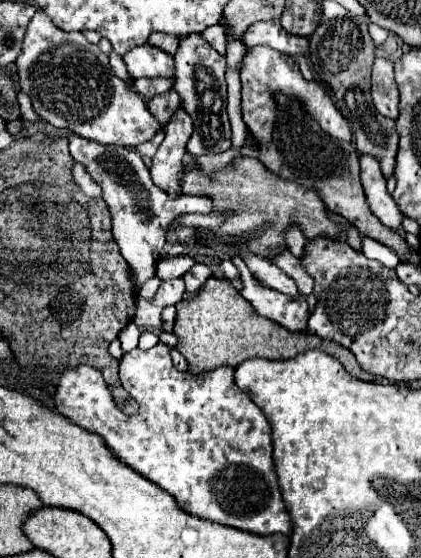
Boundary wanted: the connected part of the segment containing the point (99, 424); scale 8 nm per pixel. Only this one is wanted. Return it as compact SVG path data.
M158 343L148 351L132 349L122 357L120 383L138 401L140 411L136 415L126 415L118 409L102 373L90 365L62 371L54 395L56 411L74 425L102 437L118 461L168 491L186 513L256 535L290 535L290 517L282 505L272 463L272 429L264 419L264 413L242 389L238 389L238 385L234 385L232 367L216 367L200 375L182 373L172 363L170 347Z

